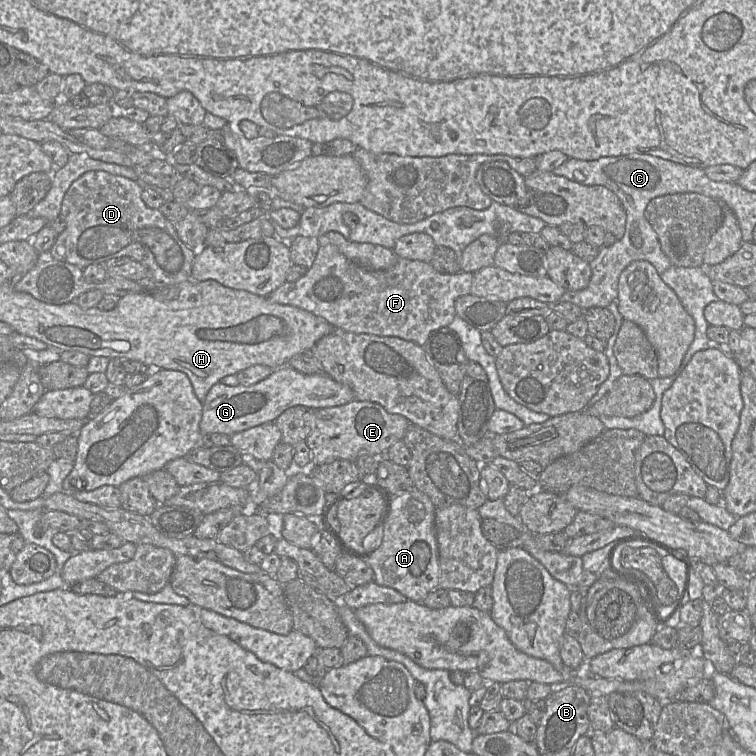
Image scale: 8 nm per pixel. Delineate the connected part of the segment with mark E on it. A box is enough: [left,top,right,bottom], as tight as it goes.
[306,400,411,466]

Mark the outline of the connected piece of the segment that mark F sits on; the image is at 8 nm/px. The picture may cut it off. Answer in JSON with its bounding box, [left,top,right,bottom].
[267,241,474,346]

